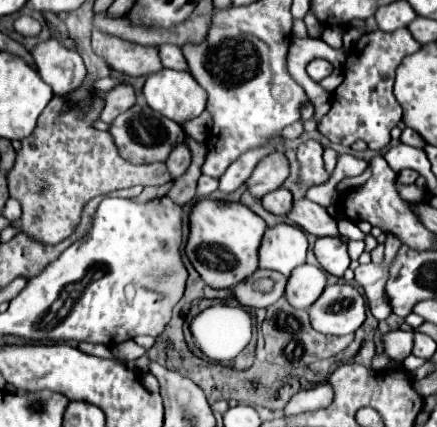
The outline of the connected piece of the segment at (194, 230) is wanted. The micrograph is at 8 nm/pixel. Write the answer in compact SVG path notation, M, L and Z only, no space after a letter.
M199 200L189 214L189 238L185 254L201 280L211 288L231 288L243 282L249 274L259 268L257 250L267 224L253 210L241 202L223 200Z

